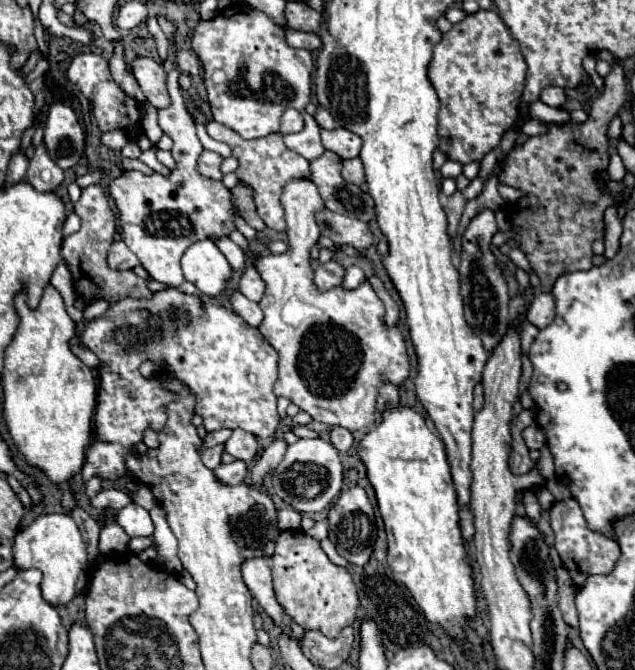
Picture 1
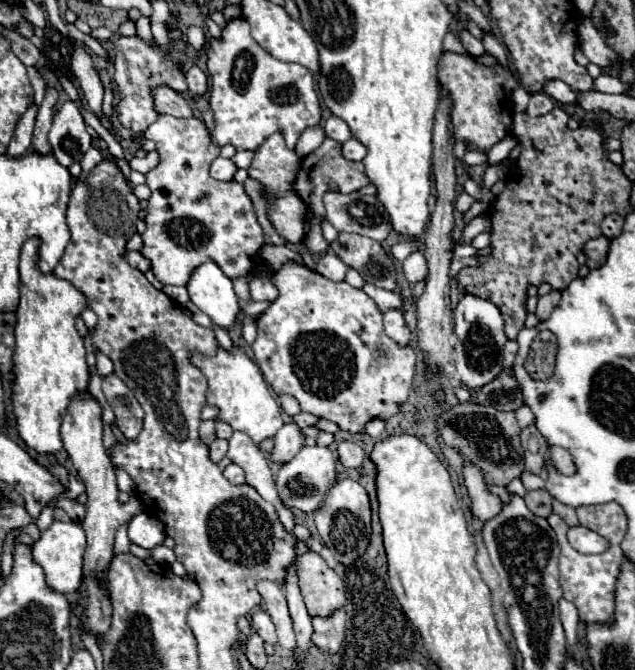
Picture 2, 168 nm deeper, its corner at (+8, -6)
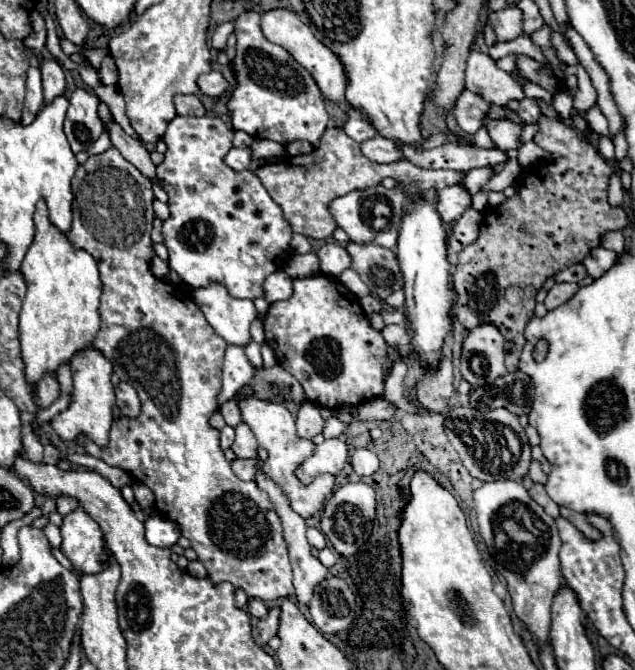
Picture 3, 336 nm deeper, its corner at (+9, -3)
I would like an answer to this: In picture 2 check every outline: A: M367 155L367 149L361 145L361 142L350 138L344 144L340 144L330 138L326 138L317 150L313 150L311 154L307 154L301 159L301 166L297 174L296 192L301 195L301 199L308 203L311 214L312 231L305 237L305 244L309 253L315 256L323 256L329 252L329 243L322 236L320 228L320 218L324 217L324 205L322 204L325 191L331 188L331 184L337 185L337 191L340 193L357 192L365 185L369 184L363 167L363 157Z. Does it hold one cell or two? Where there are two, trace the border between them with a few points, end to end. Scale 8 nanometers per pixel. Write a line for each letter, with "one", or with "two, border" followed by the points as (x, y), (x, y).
A: two, border (342, 145), (340, 153), (346, 159), (360, 161)

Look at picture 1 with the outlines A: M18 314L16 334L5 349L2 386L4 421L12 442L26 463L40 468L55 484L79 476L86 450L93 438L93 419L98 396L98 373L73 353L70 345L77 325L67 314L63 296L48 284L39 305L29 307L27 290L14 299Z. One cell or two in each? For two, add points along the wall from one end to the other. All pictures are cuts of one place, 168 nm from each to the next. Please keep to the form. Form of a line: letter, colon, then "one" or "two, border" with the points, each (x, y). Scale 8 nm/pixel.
A: one

